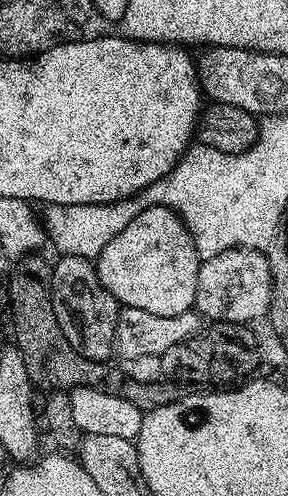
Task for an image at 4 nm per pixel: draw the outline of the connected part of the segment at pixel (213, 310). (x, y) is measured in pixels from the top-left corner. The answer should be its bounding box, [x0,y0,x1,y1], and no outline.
[194,248,272,324]

